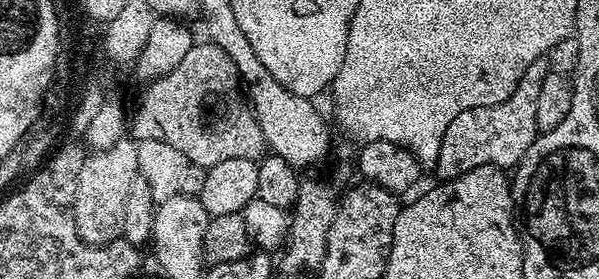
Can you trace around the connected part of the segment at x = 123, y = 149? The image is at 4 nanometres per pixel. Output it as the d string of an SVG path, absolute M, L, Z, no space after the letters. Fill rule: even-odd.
M123 140L112 144L112 148L87 153L78 173L73 208L76 232L84 241L105 244L115 241L121 235L128 188L132 188L137 177L139 177L137 141Z

